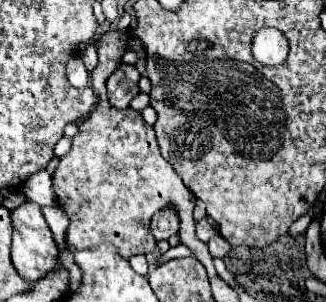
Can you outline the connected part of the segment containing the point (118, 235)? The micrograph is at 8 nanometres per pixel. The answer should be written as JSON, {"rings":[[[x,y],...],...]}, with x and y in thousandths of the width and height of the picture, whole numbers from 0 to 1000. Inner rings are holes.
{"rings":[[[340,96],[298,136],[304,209],[279,242],[279,288],[291,295],[304,341],[267,401],[242,414],[242,440],[224,454],[212,507],[187,526],[163,573],[163,632],[175,679],[212,719],[206,825],[242,831],[310,811],[316,798],[353,798],[371,851],[454,841],[479,815],[463,778],[463,719],[506,679],[537,679],[549,699],[558,768],[555,801],[604,851],[629,891],[653,884],[647,838],[629,805],[601,781],[592,725],[592,639],[561,613],[518,533],[488,507],[475,434],[451,414],[414,361],[353,361],[328,334],[322,268],[371,215],[371,189],[390,175],[396,96]]]}

